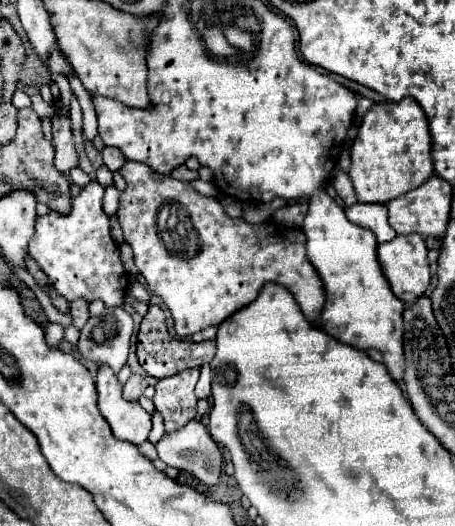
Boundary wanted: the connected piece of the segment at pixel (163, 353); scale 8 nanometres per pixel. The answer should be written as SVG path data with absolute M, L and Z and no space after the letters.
M149 305L147 315L141 321L139 327L139 343L137 343L137 357L141 367L155 379L161 377L169 377L173 373L179 373L183 369L191 369L191 367L201 367L205 363L211 363L211 359L215 357L215 341L203 341L203 343L193 343L193 341L181 341L171 337L171 333L167 331L167 323L165 323L165 313L159 305Z

